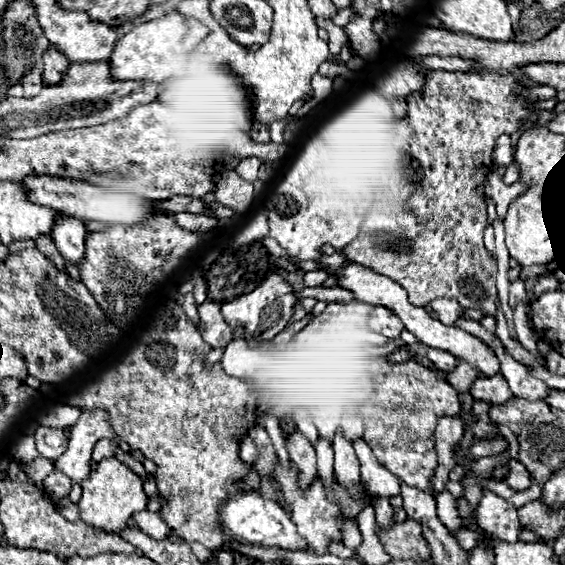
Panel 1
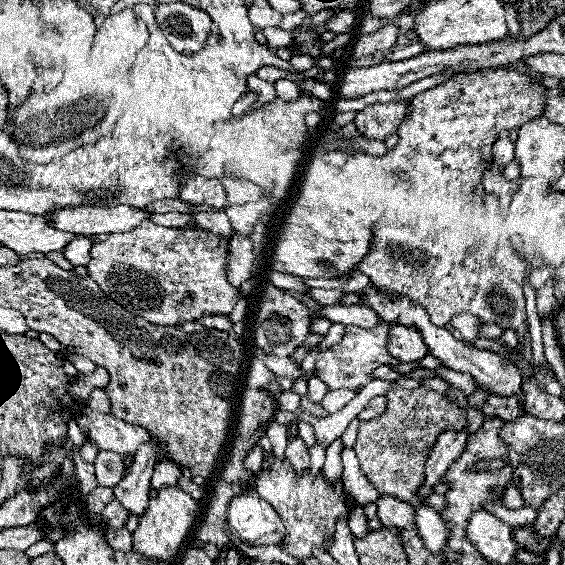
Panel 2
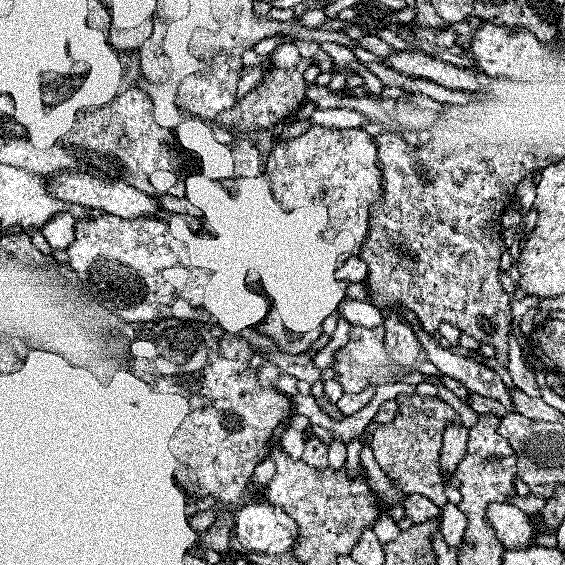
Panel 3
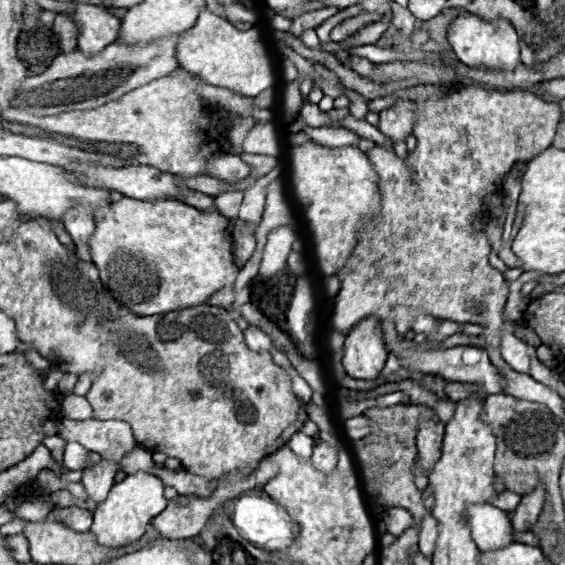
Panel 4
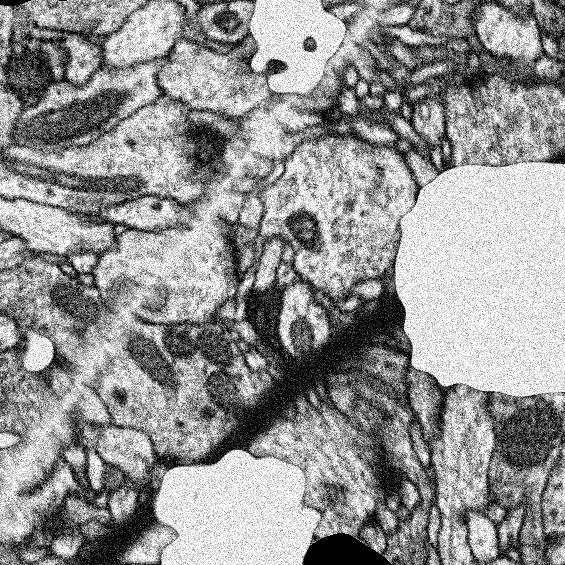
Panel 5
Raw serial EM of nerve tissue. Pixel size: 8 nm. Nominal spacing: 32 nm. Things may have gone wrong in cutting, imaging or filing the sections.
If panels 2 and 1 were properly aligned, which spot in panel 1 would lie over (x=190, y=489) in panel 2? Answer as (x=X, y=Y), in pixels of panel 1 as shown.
(x=130, y=465)

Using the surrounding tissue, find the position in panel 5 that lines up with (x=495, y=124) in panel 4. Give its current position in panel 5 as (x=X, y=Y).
(x=525, y=125)

